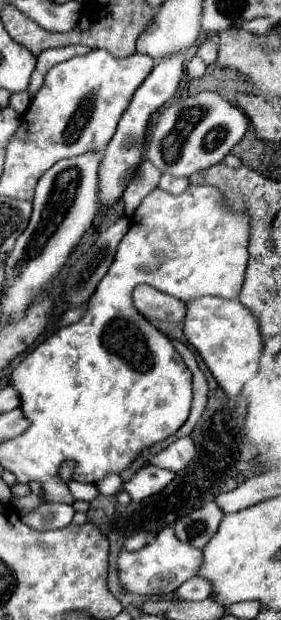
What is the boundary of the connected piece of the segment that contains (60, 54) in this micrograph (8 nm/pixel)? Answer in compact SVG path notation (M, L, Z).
M71 45L71 47L59 47L59 49L43 51L43 53L37 57L37 67L35 67L33 75L31 75L31 85L29 85L29 89L27 89L29 95L33 97L33 95L39 91L39 87L43 85L43 77L45 77L45 73L47 73L51 67L55 67L57 63L63 63L63 61L75 57L75 55L85 55L85 53L89 53L89 51L91 51L91 49L85 47L85 45Z

